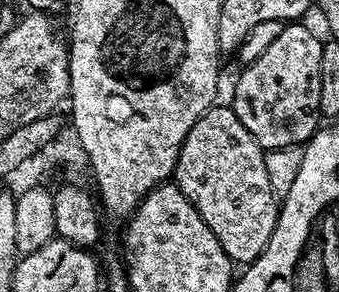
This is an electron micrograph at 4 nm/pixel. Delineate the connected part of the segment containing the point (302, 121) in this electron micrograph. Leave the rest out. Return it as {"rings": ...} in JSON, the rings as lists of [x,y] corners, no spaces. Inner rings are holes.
{"rings":[[[303,24],[284,25],[283,31],[257,60],[244,65],[235,82],[235,115],[264,151],[303,146],[321,122],[321,52],[323,42]]]}

